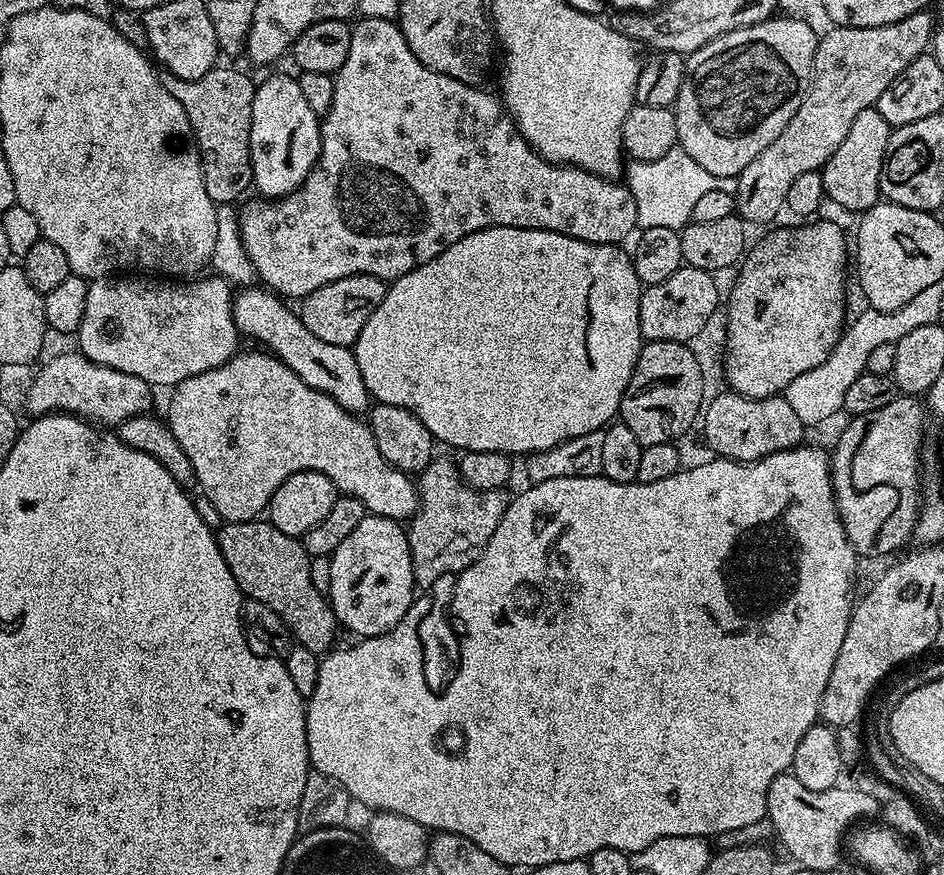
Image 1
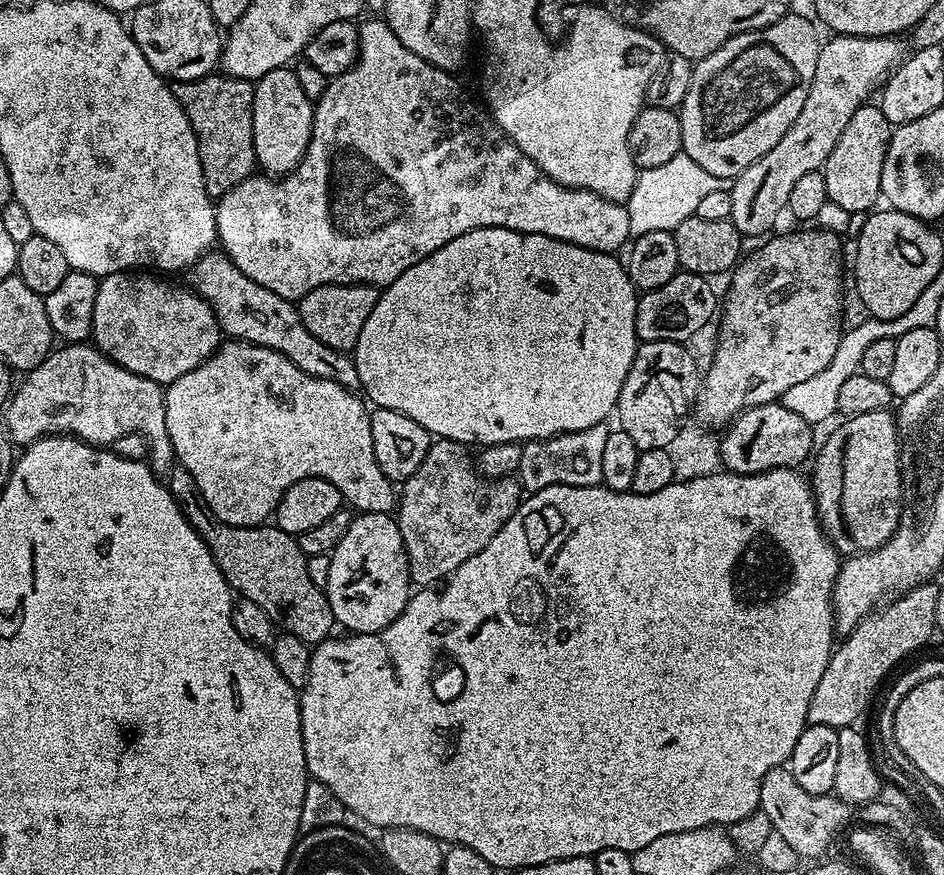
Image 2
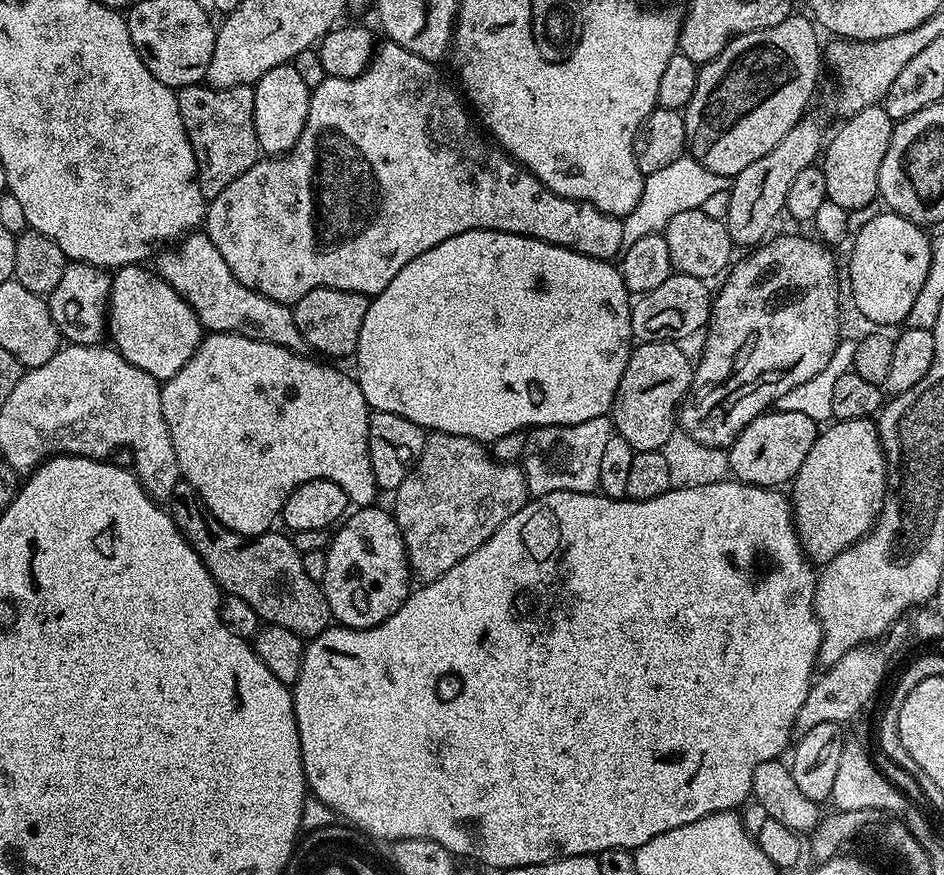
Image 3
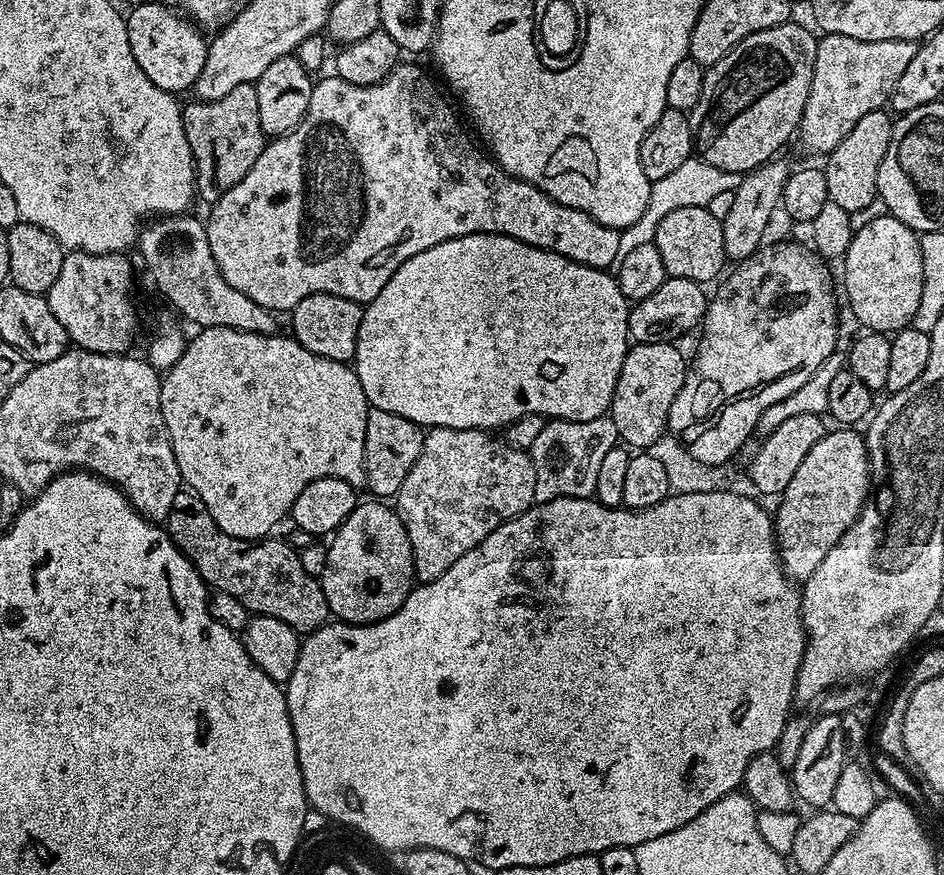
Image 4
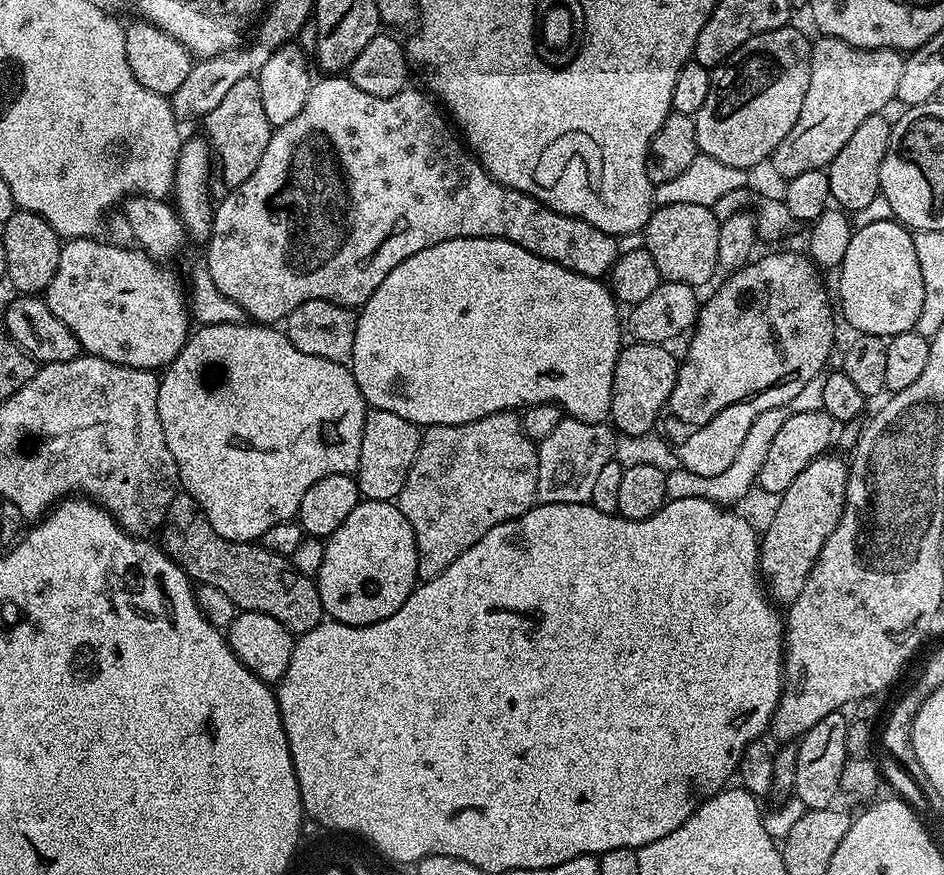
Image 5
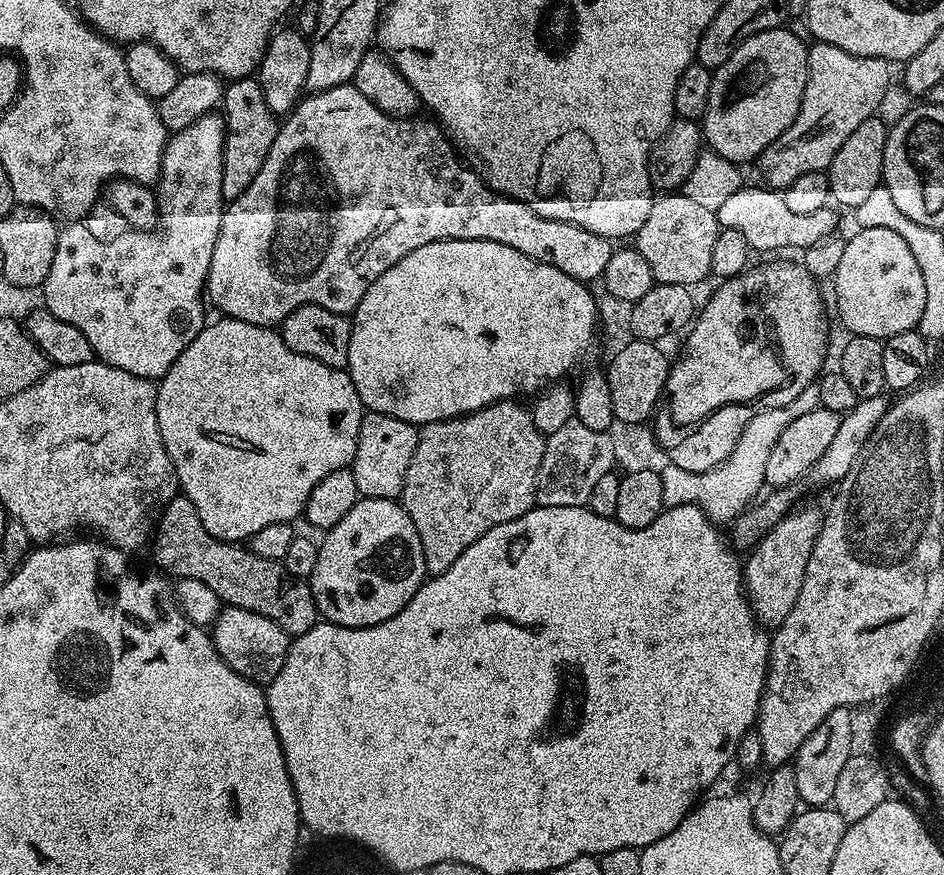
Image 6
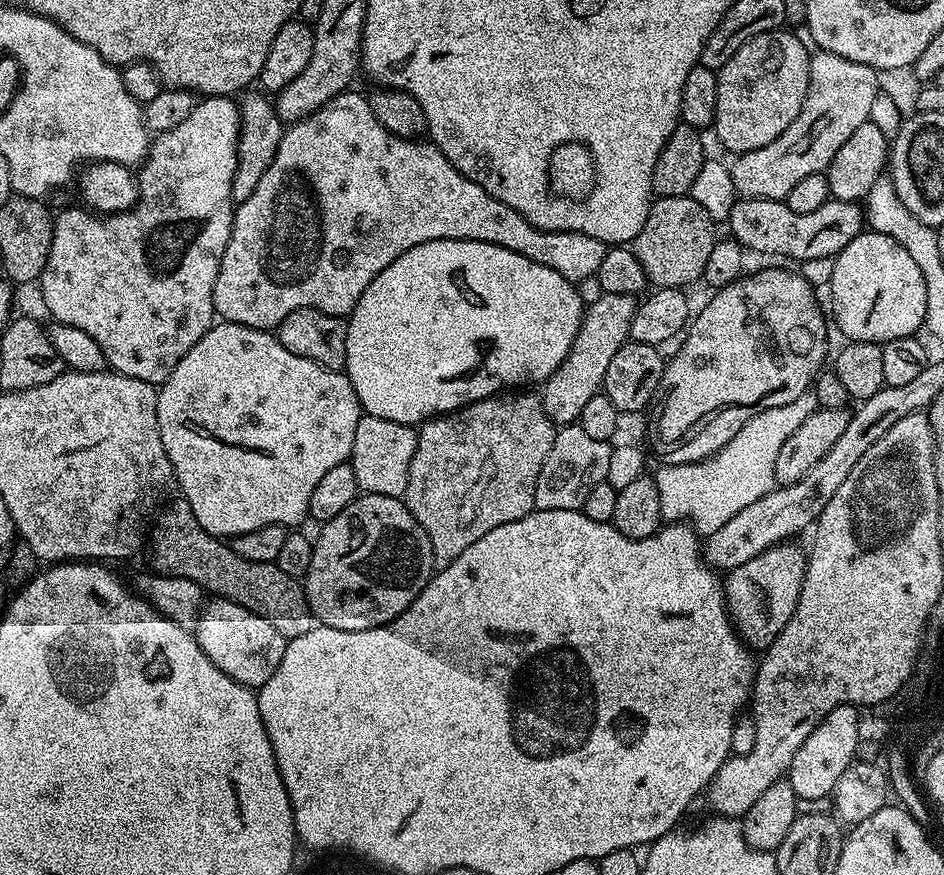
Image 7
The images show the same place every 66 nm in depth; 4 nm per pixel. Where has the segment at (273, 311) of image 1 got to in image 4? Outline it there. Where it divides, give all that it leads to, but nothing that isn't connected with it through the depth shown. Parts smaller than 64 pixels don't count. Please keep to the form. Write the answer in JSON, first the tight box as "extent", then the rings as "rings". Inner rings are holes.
{"extent":[140,215,277,336],"rings":[[[192,215],[156,218],[140,229],[140,256],[144,259],[153,282],[160,287],[161,294],[177,308],[175,311],[185,321],[188,319],[190,323],[196,324],[197,329],[237,328],[263,336],[273,335],[277,331],[277,313],[258,306],[258,302],[250,302],[246,294],[234,290],[234,286],[230,286],[226,278],[222,278],[218,264],[214,262],[214,254],[210,254],[205,221]]]}

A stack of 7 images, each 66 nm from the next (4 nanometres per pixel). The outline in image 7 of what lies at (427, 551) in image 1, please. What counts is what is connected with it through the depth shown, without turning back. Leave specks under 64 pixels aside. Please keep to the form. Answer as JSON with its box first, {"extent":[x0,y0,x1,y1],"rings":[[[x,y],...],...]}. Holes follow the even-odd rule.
{"extent":[402,394,557,562],"rings":[[[516,394],[488,396],[484,400],[467,404],[465,408],[459,408],[457,412],[435,417],[419,425],[414,462],[410,462],[410,478],[402,499],[407,504],[410,514],[414,514],[414,518],[420,523],[424,533],[427,534],[433,557],[437,561],[447,562],[458,558],[458,554],[462,554],[462,550],[466,550],[466,546],[474,546],[474,542],[478,542],[478,538],[490,534],[490,530],[494,530],[506,522],[514,522],[518,518],[527,516],[529,512],[535,509],[535,484],[538,482],[539,472],[542,470],[543,463],[546,462],[547,455],[550,454],[551,447],[554,444],[557,429],[554,427],[552,419],[542,410],[539,395],[512,395]]]}

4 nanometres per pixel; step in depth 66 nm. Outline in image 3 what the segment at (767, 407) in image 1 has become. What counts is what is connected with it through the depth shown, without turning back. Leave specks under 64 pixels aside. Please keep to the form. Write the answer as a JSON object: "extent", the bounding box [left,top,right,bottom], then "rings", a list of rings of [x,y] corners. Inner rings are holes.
{"extent":[726,410,818,489],"rings":[[[775,410],[764,412],[754,418],[754,422],[747,424],[736,441],[728,445],[726,451],[730,473],[744,484],[779,489],[795,480],[798,470],[802,470],[802,462],[806,462],[806,454],[810,454],[810,446],[814,446],[817,435],[818,422],[814,418],[806,418],[806,414]]]}

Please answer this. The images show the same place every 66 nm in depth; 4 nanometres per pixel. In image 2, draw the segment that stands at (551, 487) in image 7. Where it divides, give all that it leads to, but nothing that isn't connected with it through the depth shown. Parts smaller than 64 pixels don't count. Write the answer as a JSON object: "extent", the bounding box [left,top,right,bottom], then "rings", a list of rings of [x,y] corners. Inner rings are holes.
{"extent":[517,422,610,494],"rings":[[[597,422],[586,430],[567,432],[565,435],[552,436],[550,439],[527,441],[517,472],[521,487],[531,494],[552,485],[600,484],[603,446],[610,432],[607,423]]]}

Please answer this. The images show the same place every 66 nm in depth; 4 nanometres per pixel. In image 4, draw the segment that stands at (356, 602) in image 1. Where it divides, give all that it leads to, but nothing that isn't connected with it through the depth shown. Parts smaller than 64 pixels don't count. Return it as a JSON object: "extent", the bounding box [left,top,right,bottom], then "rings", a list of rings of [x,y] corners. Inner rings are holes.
{"extent":[318,502,414,624],"rings":[[[364,502],[357,503],[356,509],[353,510],[346,522],[342,522],[342,526],[336,529],[330,537],[328,544],[328,553],[326,554],[326,570],[318,579],[322,590],[326,594],[326,602],[328,603],[328,611],[337,621],[345,624],[373,624],[376,620],[386,618],[390,614],[394,614],[402,606],[402,602],[406,602],[406,598],[412,592],[414,587],[414,573],[412,571],[412,551],[410,550],[410,538],[406,534],[406,526],[400,520],[400,513],[396,511],[395,507],[386,505],[384,502],[372,502],[376,504],[364,504]]]}

